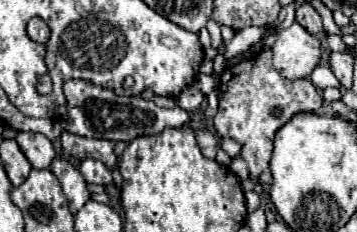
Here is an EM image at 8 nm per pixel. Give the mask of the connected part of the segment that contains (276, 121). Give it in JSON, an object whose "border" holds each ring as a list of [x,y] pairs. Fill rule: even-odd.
{"border":[[[261,51],[257,57],[249,61],[241,61],[223,71],[219,89],[223,97],[219,101],[219,111],[213,119],[215,129],[223,137],[233,137],[241,149],[243,159],[249,165],[249,173],[257,179],[267,167],[273,151],[275,133],[289,123],[289,119],[297,113],[319,113],[323,105],[323,97],[317,93],[311,81],[295,79],[289,81],[279,75],[279,71],[271,63],[271,51]]]}

